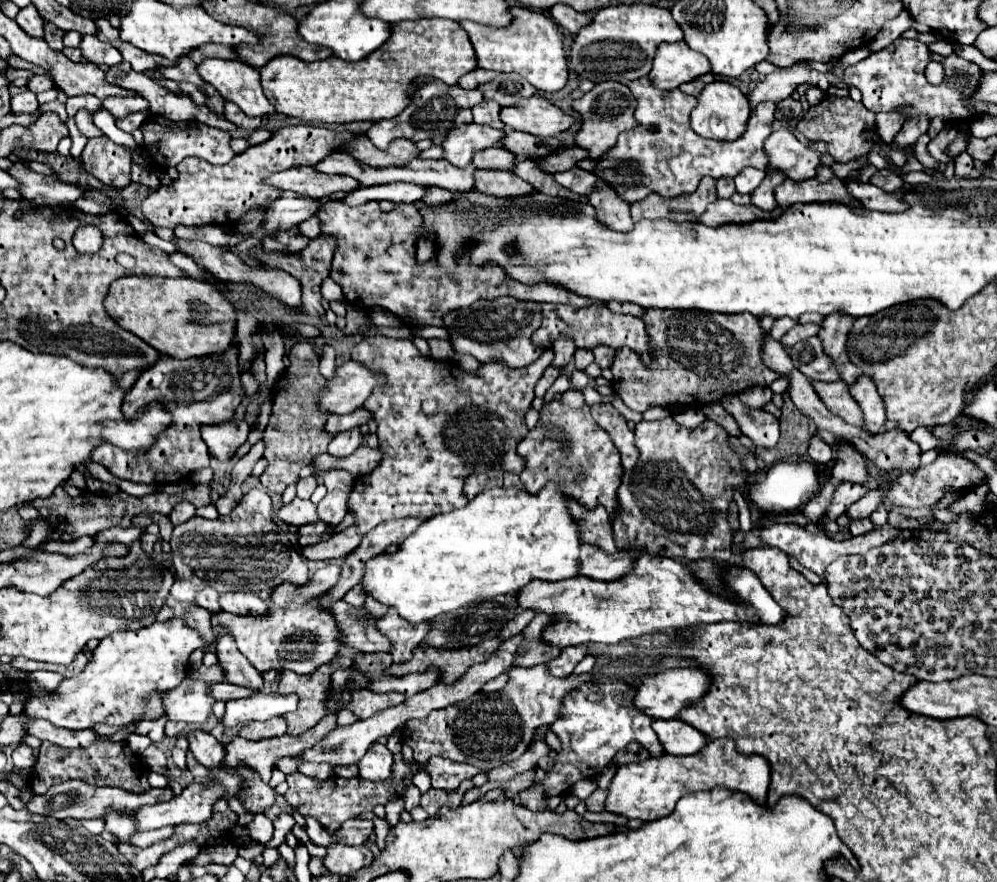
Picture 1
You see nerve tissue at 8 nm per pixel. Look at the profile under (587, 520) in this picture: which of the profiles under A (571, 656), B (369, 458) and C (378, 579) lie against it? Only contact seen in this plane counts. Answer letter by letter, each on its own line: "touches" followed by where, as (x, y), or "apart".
A: apart
B: apart
C: touches (575, 521)

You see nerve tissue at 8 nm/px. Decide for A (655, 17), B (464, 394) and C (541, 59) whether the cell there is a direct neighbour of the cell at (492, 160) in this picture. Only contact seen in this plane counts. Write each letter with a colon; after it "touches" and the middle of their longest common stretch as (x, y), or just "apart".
A: apart
B: apart
C: apart

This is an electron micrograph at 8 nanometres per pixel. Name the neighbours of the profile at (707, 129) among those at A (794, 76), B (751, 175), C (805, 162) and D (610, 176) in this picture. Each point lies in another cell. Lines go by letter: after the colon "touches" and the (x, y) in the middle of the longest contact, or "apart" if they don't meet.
A: touches (748, 103)
B: apart
C: apart
D: touches (711, 138)

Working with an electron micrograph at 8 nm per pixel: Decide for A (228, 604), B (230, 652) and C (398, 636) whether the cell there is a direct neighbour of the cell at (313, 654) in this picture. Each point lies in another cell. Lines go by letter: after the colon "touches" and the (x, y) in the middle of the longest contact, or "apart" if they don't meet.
A: touches (245, 614)
B: touches (241, 652)
C: apart

